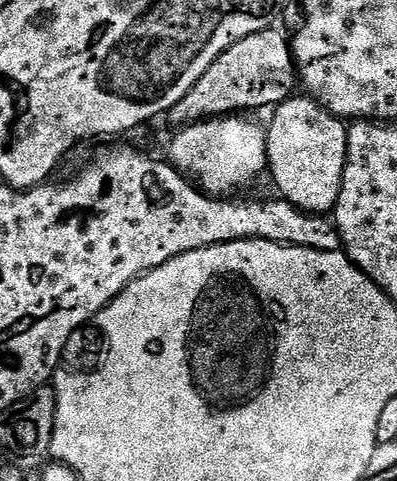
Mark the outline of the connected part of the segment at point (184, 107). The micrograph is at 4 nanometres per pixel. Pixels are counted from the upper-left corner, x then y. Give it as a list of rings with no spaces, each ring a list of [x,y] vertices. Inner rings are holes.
[[[276,27],[265,28],[219,54],[219,58],[211,62],[207,74],[203,74],[203,78],[199,78],[189,93],[167,113],[167,120],[177,124],[173,126],[188,126],[198,120],[249,114],[252,108],[272,110],[294,95],[296,88],[293,87],[299,84],[297,62],[293,59],[290,37],[277,31]]]

